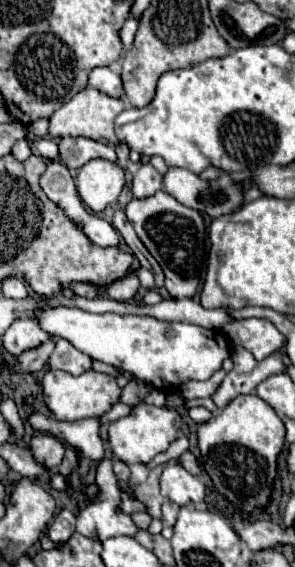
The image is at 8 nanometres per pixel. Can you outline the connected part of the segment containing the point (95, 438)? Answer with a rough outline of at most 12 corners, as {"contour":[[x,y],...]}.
{"contour":[[31,412],[29,426],[57,436],[91,460],[105,454],[99,420],[55,420]]}

